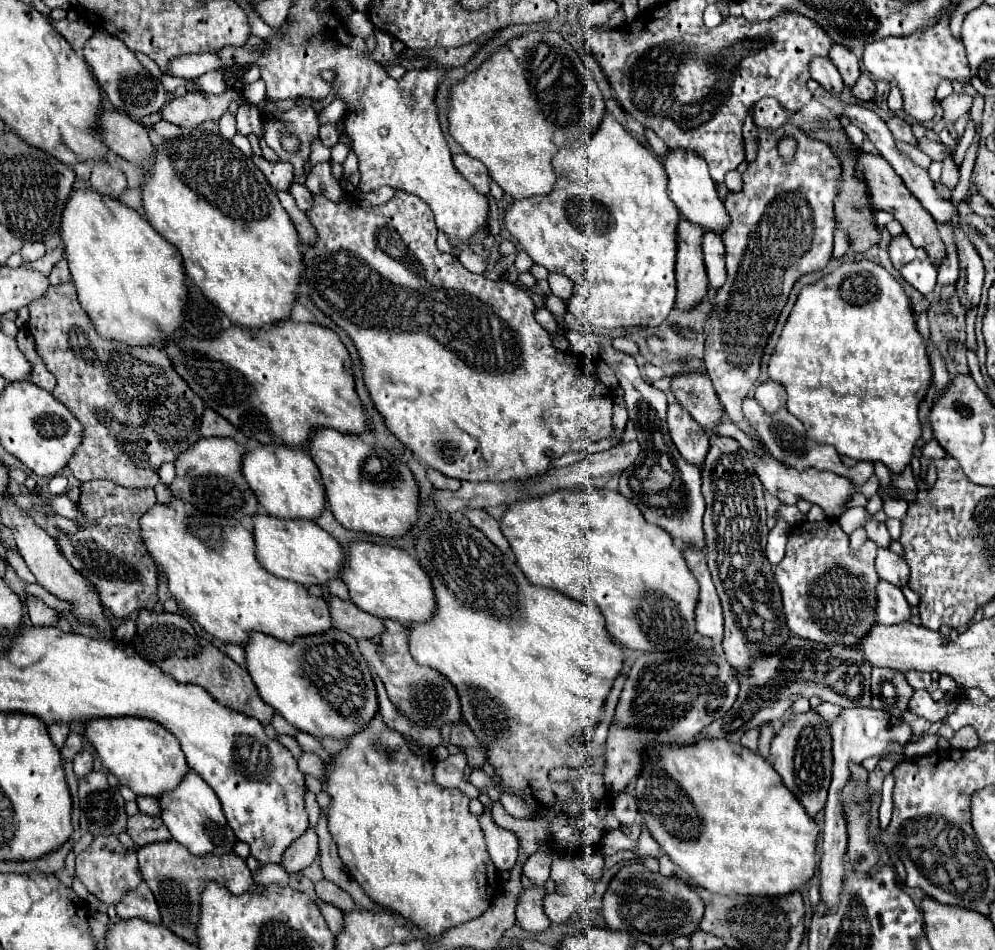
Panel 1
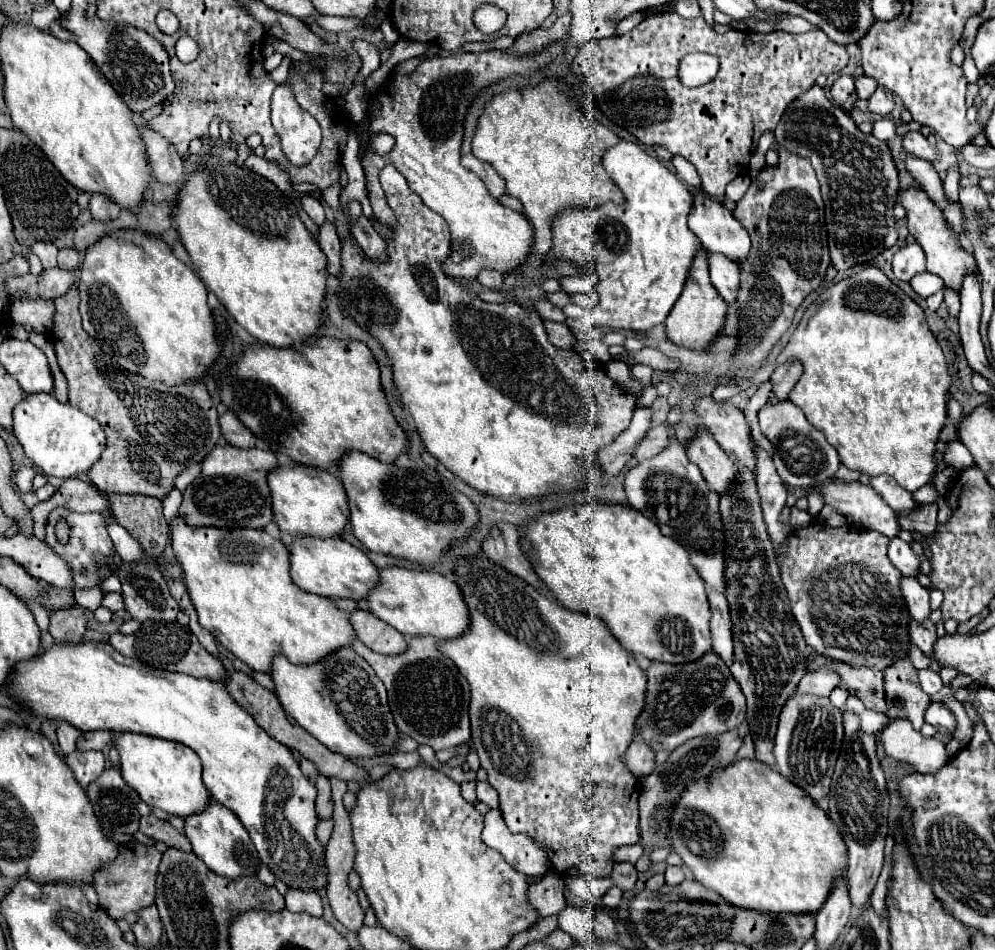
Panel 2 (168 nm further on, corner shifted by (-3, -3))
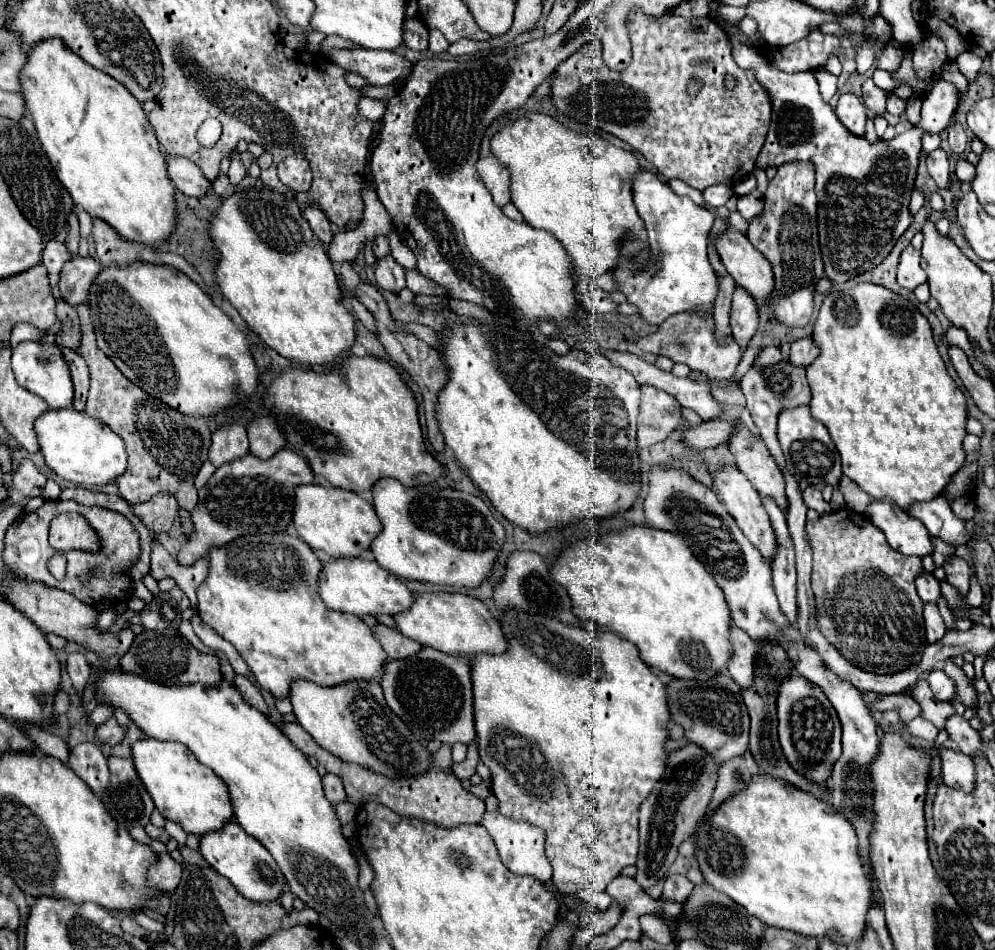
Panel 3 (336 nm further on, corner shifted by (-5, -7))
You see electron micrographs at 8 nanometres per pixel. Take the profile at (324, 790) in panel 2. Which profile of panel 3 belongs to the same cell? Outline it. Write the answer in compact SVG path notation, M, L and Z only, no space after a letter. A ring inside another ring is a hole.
M326 773L326 775L322 777L322 783L324 783L324 793L326 793L326 797L328 797L328 801L330 801L332 805L338 805L338 803L342 803L342 801L346 799L344 785L342 785L342 781L340 781L338 775Z

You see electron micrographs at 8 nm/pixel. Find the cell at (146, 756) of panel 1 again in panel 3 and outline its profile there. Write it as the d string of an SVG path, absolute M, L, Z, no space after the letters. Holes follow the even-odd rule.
M140 739L132 745L132 761L138 777L148 789L156 809L164 819L176 821L186 833L204 835L220 829L232 819L232 805L228 801L228 789L212 769L198 765L196 757L178 743L164 743L156 739Z

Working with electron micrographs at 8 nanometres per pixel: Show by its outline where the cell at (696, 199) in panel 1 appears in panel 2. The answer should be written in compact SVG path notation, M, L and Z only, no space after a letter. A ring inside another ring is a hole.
M694 195L694 209L690 211L688 227L702 241L702 247L710 253L720 253L720 255L724 255L736 263L746 261L750 255L748 231L734 219L734 215L722 203L716 203L716 201L708 199L706 195Z

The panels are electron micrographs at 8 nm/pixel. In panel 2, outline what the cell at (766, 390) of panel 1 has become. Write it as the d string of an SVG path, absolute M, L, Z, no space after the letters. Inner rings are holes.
M786 361L774 369L770 381L772 381L772 391L778 395L780 401L788 399L788 393L798 383L800 375L802 375L802 363L800 361Z

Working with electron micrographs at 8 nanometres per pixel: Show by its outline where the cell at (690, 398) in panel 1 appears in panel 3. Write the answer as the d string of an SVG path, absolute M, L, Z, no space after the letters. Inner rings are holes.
M736 425L728 447L736 459L736 467L748 477L748 481L752 481L758 493L762 497L774 497L776 503L786 511L788 499L784 495L784 477L764 441L760 437L752 437L744 425Z

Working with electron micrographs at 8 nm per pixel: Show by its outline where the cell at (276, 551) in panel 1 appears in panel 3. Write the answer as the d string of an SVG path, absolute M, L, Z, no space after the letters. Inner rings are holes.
M344 557L344 559L332 559L322 563L322 571L318 577L318 593L334 611L352 613L352 615L396 615L408 609L412 605L412 593L406 589L406 585L394 577L392 573L384 571L376 561L372 559L360 559L360 557Z

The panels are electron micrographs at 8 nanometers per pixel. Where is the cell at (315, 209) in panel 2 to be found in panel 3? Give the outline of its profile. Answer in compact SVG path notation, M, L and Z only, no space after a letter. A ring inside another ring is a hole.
M308 207L308 209L304 211L304 217L306 217L306 221L310 223L310 227L312 227L312 231L316 233L316 237L318 237L324 245L328 245L330 239L332 239L332 231L330 231L330 221L328 221L328 217L326 217L318 207Z

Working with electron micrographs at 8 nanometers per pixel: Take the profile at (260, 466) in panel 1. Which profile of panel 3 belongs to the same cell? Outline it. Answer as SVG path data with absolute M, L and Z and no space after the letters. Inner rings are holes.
M318 483L298 485L294 489L292 525L298 537L310 545L312 551L324 553L324 557L358 557L370 547L372 537L380 533L380 521L374 507L360 495L340 487L324 487Z

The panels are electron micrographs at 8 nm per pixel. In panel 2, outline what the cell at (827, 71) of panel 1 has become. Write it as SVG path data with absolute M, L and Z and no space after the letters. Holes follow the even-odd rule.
M842 75L840 79L836 79L834 85L832 85L832 99L842 111L846 111L850 115L852 109L854 109L856 99L858 99L854 79L848 77L848 75Z

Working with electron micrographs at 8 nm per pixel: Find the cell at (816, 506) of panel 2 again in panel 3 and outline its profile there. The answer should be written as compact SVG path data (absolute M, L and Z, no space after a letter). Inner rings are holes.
M842 477L840 483L838 483L838 489L842 491L844 495L844 501L846 501L846 507L856 511L856 513L862 513L866 509L866 505L870 503L870 495L864 493L852 479L848 477Z

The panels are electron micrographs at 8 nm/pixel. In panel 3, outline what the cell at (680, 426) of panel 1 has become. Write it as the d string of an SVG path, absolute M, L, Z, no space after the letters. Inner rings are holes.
M720 465L720 469L714 475L714 489L720 497L720 501L724 503L726 511L734 517L736 525L740 527L740 531L750 539L750 543L760 549L760 553L766 559L772 559L776 553L776 539L774 539L774 531L770 527L770 519L766 509L762 507L760 495L758 491L752 487L752 483L734 467L734 465Z

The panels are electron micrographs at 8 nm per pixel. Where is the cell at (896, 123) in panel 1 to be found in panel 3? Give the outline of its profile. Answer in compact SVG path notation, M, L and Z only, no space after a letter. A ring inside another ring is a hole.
M936 149L934 153L928 153L926 155L926 167L928 167L930 177L936 181L936 185L940 189L944 189L950 179L950 163L946 151Z

